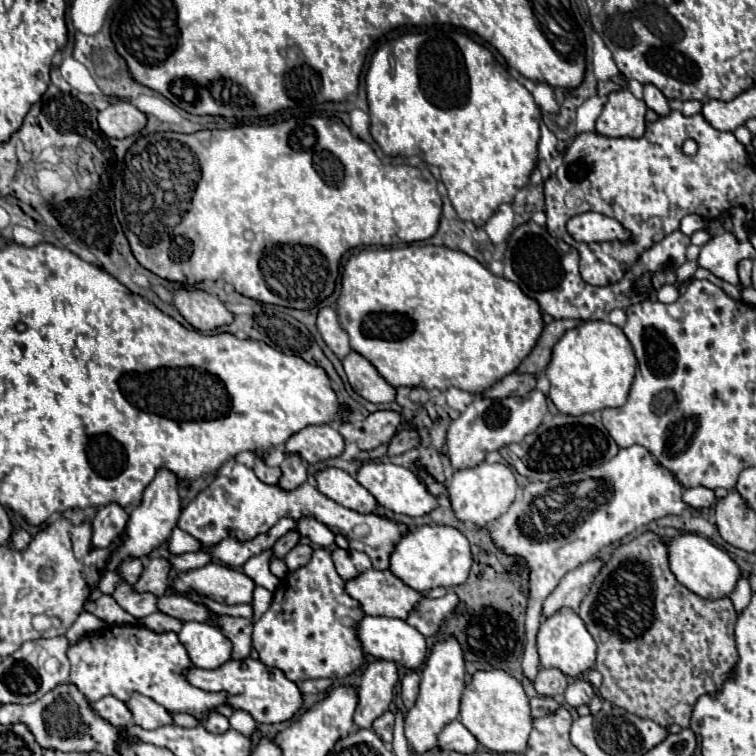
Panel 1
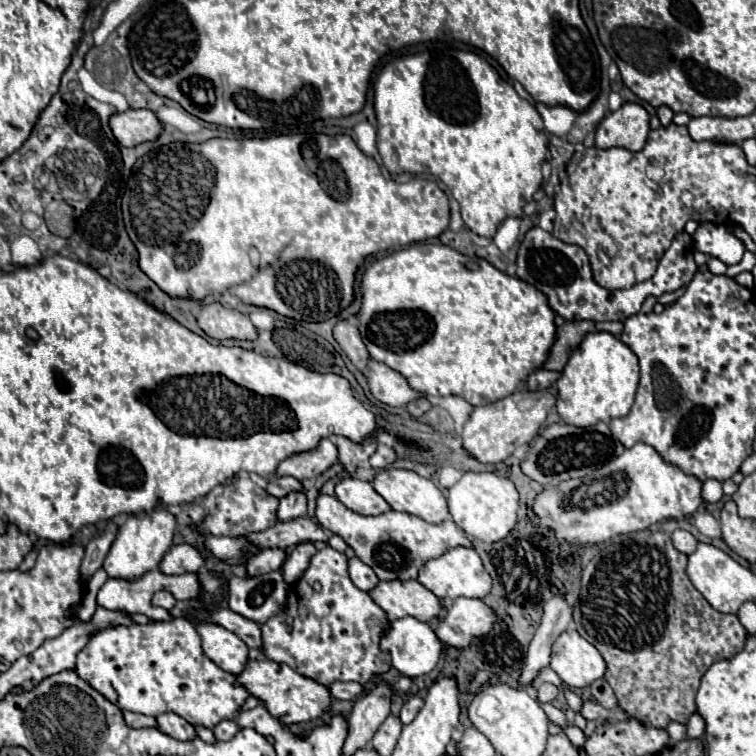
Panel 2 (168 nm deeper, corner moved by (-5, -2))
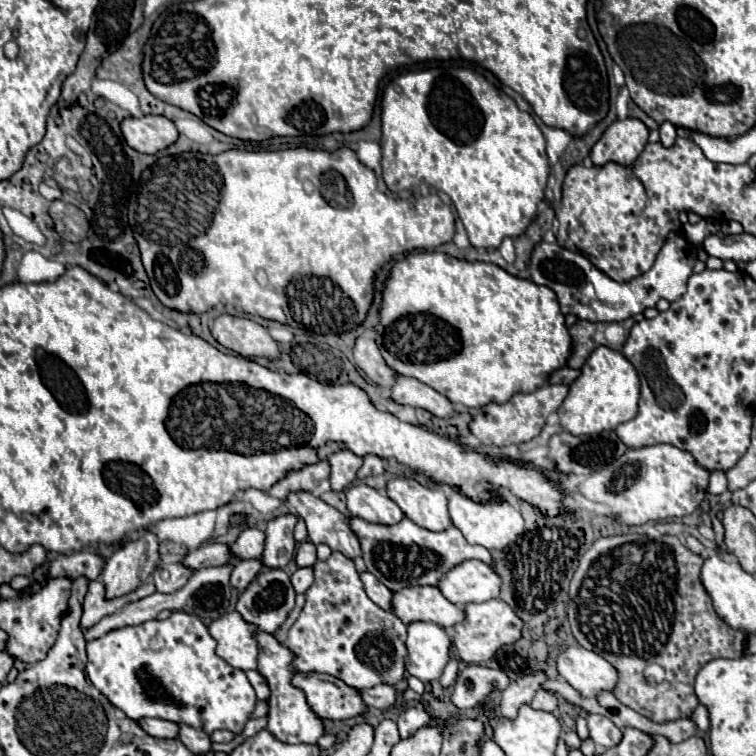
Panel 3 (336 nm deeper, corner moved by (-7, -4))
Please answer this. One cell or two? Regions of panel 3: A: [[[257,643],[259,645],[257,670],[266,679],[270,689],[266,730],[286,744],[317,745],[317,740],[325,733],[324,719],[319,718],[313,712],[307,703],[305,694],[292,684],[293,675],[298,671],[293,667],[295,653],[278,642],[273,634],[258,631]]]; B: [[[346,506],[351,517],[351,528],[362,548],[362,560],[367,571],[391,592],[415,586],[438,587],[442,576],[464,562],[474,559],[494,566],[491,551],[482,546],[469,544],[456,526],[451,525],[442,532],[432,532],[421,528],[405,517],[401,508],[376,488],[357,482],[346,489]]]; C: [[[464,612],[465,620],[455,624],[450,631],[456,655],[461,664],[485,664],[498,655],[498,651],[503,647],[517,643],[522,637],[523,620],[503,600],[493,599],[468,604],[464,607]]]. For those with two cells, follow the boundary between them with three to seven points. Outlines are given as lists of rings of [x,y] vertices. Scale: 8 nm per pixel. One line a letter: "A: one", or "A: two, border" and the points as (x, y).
A: one
B: two, border (351, 517), (361, 517), (372, 523), (388, 525), (394, 524), (406, 517)
C: one

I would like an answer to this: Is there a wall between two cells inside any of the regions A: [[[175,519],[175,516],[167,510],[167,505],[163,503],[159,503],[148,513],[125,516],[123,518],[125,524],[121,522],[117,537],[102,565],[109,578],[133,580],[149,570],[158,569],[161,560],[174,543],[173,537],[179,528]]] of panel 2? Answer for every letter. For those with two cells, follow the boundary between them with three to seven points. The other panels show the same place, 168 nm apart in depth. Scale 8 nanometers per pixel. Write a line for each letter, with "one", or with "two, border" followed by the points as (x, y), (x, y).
A: one

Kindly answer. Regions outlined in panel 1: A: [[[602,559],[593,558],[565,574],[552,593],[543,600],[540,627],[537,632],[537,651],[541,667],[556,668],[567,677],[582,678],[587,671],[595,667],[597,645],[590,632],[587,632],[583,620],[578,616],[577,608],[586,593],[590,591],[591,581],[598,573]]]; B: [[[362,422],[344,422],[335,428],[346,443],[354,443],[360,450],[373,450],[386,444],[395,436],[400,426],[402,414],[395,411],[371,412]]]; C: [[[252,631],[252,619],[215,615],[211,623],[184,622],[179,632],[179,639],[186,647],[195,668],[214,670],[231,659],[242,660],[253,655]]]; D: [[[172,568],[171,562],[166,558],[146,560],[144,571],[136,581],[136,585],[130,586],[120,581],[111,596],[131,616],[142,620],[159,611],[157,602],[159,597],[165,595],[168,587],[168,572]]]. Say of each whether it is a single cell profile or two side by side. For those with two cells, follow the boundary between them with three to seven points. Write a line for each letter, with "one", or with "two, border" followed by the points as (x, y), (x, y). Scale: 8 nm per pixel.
A: two, border (576, 611), (564, 607), (552, 615), (543, 618)
B: one
C: two, border (210, 623), (215, 625), (229, 639), (232, 644), (232, 658)
D: two, border (133, 586), (137, 591), (153, 592), (158, 597)

